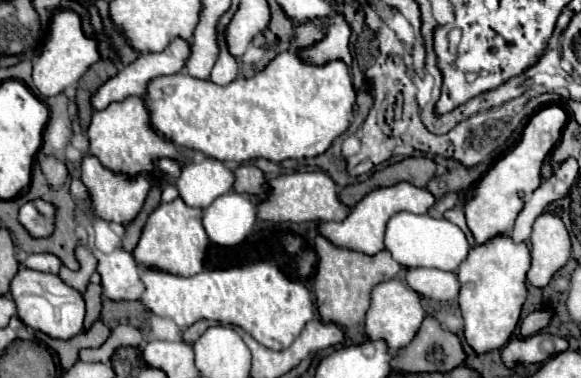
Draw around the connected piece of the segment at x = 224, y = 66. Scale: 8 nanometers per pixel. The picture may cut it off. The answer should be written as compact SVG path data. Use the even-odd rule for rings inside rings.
M222 45L220 53L218 53L218 61L216 61L214 69L212 69L210 79L214 83L218 83L218 85L228 85L230 81L236 79L236 73L238 73L238 59L232 57L228 53L228 49Z

